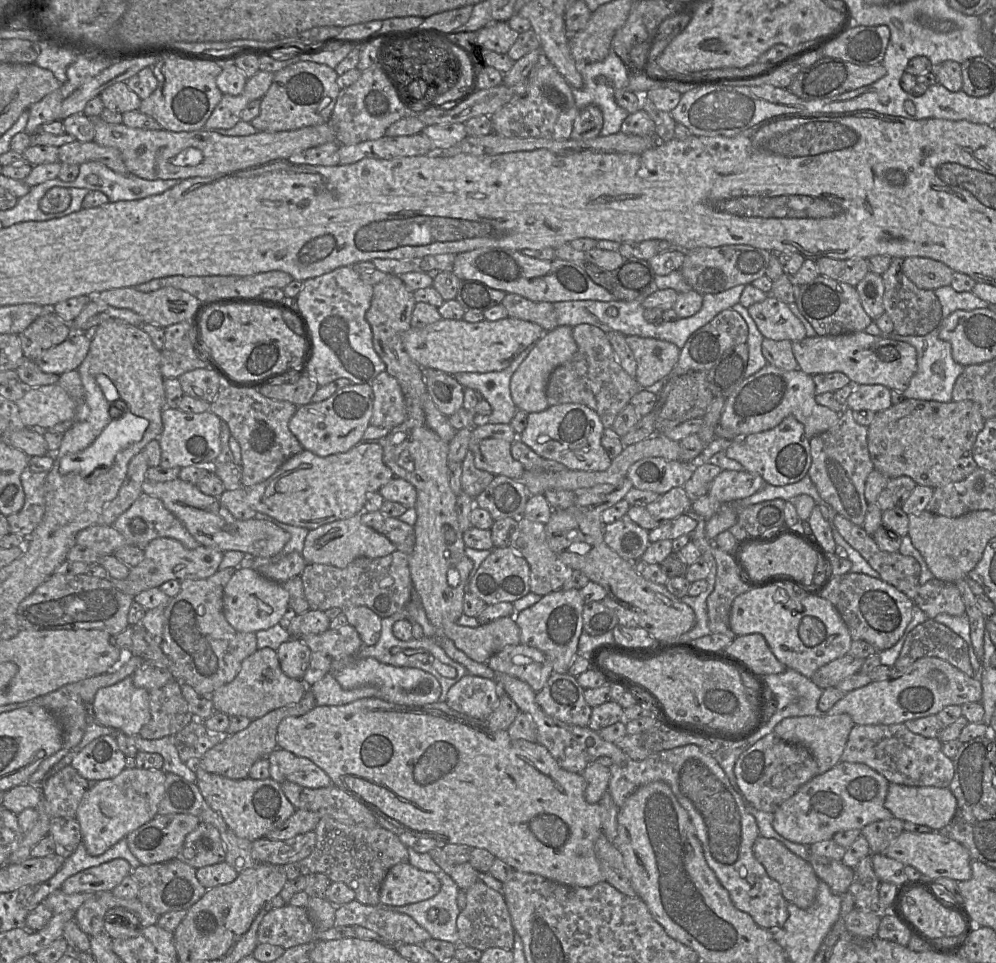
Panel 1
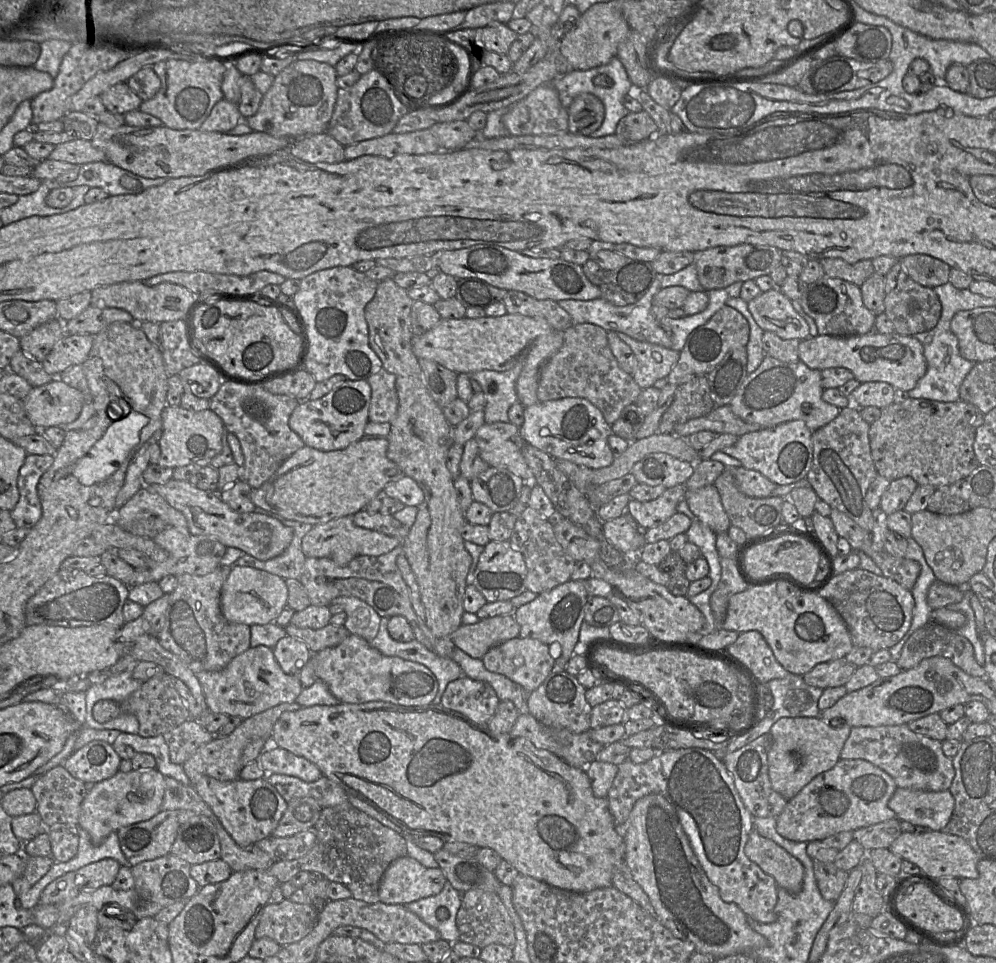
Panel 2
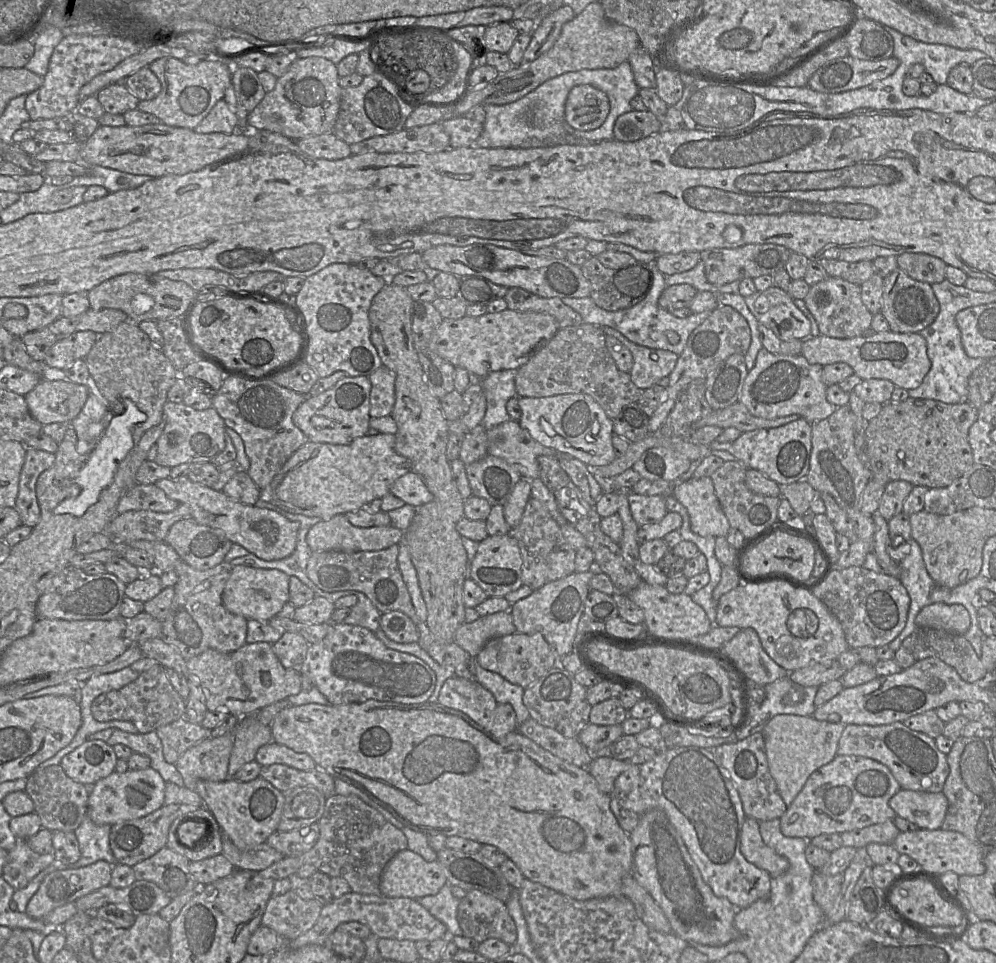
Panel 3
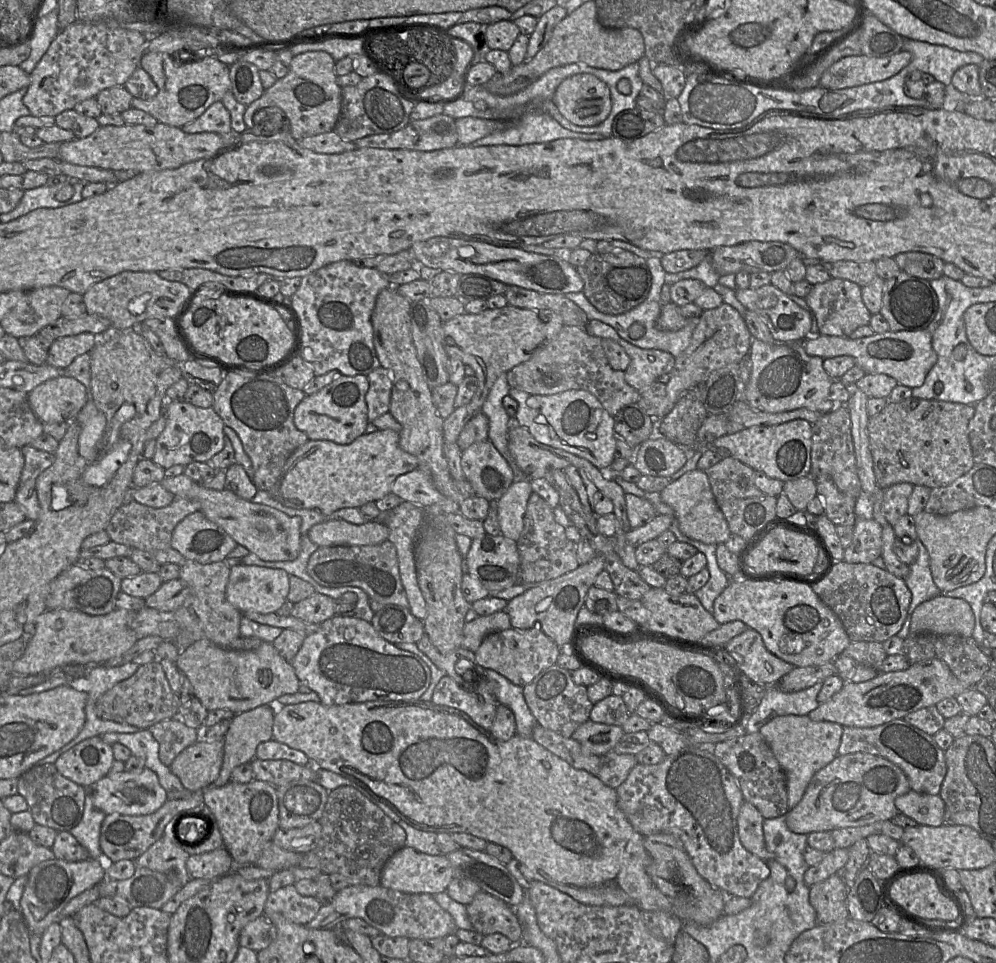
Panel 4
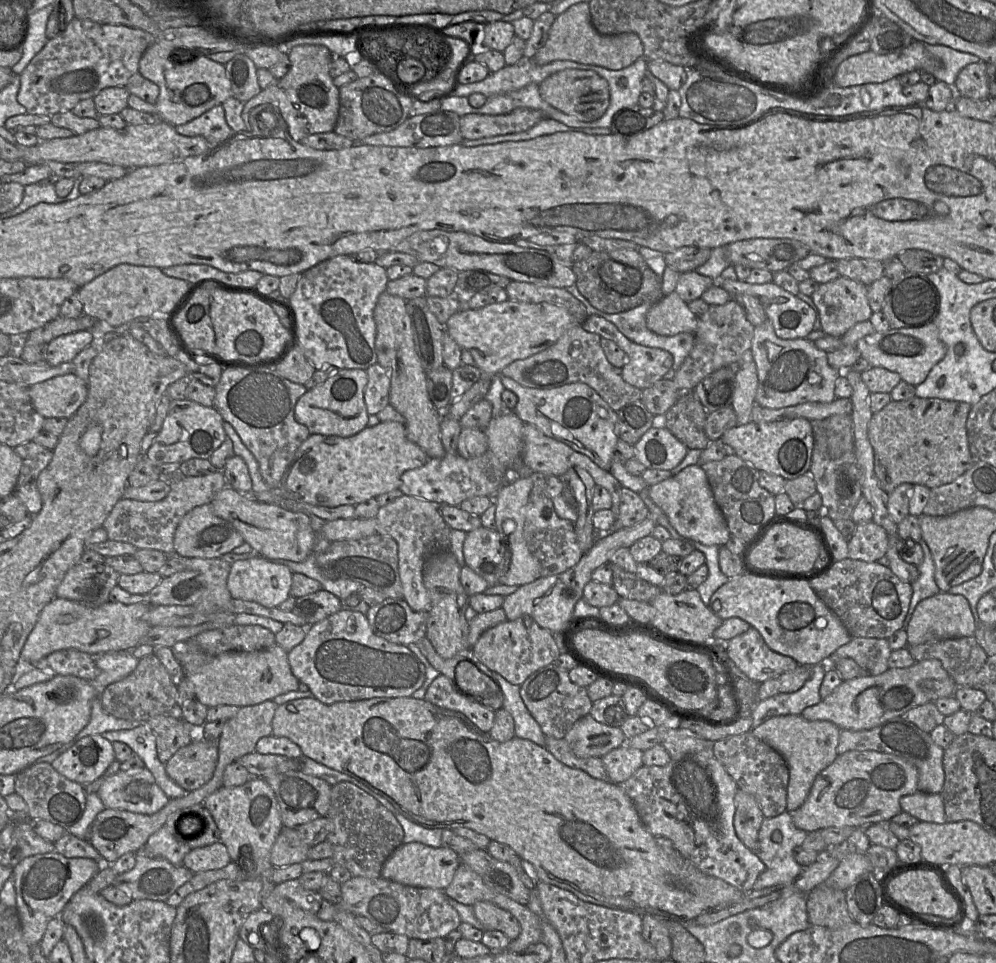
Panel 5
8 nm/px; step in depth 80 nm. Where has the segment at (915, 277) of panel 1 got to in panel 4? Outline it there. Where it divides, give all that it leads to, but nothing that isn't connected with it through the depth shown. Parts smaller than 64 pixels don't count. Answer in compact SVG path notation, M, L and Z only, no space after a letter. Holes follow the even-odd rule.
M909 251L897 254L895 260L901 271L927 280L935 280L944 275L945 262L930 253Z

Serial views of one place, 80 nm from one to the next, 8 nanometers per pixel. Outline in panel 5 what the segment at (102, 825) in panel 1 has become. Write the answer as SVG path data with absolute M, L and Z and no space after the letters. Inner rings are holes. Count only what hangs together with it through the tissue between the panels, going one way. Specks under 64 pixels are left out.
M145 766L107 777L97 791L105 808L152 815L169 801Z

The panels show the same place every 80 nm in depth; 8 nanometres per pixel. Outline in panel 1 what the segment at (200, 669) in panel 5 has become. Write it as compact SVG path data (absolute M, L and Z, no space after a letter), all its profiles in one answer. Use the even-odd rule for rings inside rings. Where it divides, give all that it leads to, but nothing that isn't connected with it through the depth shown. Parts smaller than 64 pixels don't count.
M265 647L246 657L236 677L215 690L210 699L215 712L223 712L228 716L244 716L253 720L272 710L299 702L307 688L302 680L284 674L276 651Z

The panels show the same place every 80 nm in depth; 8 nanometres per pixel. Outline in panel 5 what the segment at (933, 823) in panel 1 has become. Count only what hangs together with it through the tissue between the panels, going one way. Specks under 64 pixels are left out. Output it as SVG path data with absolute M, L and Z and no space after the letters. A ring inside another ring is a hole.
M917 791L901 797L902 811L909 813L919 821L944 824L947 822L944 802L940 794Z

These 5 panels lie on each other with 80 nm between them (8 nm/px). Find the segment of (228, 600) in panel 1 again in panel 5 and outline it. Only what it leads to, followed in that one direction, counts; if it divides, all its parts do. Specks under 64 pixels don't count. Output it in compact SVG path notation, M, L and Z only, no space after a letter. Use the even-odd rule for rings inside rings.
M255 555L231 563L227 588L233 599L273 608L290 596L292 575L288 566Z

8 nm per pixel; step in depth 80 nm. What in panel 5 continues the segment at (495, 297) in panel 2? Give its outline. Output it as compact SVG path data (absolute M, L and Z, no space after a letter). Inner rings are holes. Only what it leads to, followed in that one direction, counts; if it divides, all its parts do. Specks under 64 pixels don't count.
M465 270L458 273L454 295L460 300L463 307L474 294L487 294L496 287L505 289L510 281L505 276L487 271Z

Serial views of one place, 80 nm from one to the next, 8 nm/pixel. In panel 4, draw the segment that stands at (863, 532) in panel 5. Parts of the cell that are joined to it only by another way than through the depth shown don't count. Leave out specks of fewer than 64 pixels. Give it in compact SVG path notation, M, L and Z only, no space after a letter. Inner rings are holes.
M857 519L850 545L845 549L843 561L872 564L881 556L882 526L874 519Z

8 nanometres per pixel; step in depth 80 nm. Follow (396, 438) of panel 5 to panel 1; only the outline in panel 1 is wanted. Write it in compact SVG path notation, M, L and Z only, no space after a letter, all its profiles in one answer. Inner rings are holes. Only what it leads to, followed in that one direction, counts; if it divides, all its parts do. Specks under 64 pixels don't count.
M360 442L347 452L325 457L304 449L290 457L263 482L245 488L247 488L247 503L255 511L267 514L280 522L311 530L361 514L367 497L371 493L378 492L393 478L393 472L383 461L381 444Z

